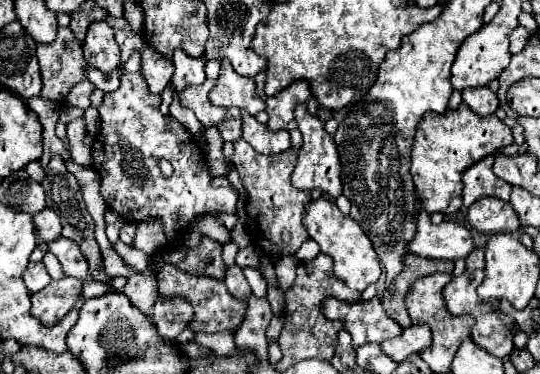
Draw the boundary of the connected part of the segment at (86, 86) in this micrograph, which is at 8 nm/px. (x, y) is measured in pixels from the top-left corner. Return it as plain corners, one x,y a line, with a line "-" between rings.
82,81
82,83
74,85
74,89
70,89
70,95
66,97
66,105
78,107
78,109
90,107
90,93
92,91
94,91
94,85
90,81

